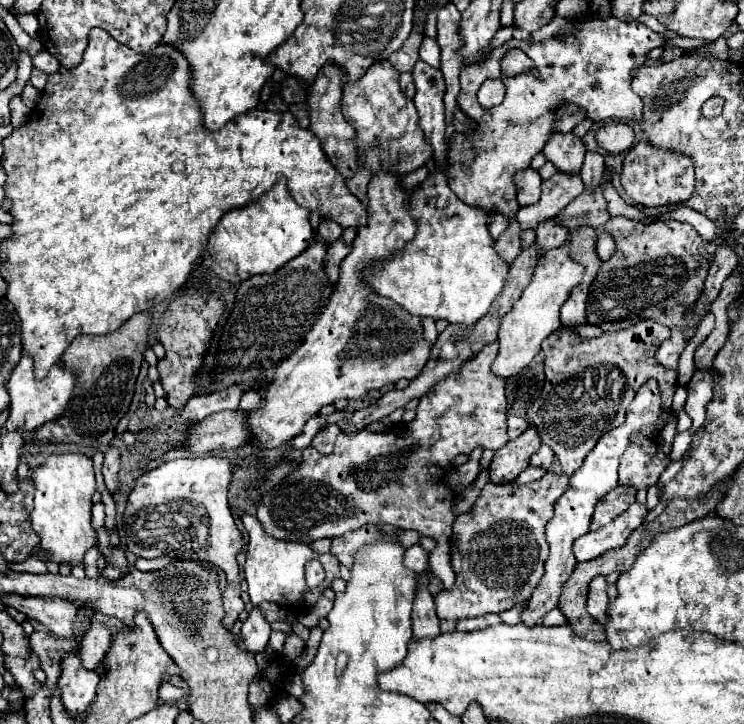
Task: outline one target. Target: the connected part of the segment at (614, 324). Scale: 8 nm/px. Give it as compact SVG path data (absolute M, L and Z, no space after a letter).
M612 217L604 231L612 235L616 243L616 251L608 261L602 263L598 269L596 279L590 285L588 303L586 303L586 321L590 325L598 325L602 331L620 331L626 321L640 321L640 319L654 319L670 329L678 327L684 319L684 311L700 297L704 289L704 281L710 269L710 263L716 253L716 243L704 241L688 223L678 223L672 219L654 221L654 223L640 223L628 217Z

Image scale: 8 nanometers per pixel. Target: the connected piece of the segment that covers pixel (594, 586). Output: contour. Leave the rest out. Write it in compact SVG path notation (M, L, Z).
M596 577L590 583L590 591L588 591L588 601L586 601L586 611L590 613L590 617L594 617L598 623L606 623L608 615L606 615L606 607L608 607L608 595L606 595L606 579L604 577Z

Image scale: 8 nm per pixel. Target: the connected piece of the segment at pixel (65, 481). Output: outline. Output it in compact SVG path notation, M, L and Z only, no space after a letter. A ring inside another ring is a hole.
M50 455L48 461L38 467L32 473L32 481L36 485L34 493L34 509L30 513L32 517L32 529L40 537L38 549L46 551L46 557L54 563L68 563L68 565L80 565L84 559L84 553L94 547L96 543L96 531L92 527L92 495L96 491L96 481L94 481L94 469L92 469L92 459L86 455Z

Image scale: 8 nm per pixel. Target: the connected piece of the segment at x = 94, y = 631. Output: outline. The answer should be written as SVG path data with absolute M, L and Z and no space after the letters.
M92 623L80 643L82 667L88 671L94 671L98 667L98 663L104 659L108 647L110 647L110 641L112 641L110 629L102 623Z

